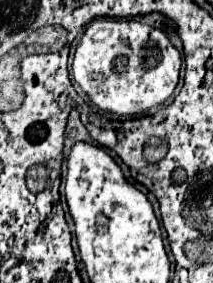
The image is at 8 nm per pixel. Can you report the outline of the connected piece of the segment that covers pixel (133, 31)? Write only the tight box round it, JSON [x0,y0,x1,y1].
[73,19,181,117]

